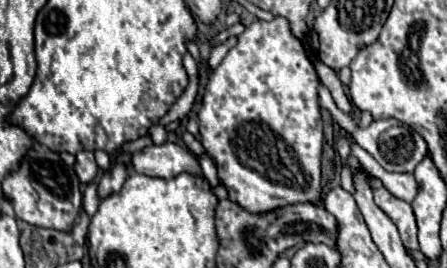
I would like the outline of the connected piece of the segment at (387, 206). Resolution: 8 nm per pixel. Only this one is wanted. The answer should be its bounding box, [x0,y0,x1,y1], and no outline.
[370,175,418,251]

